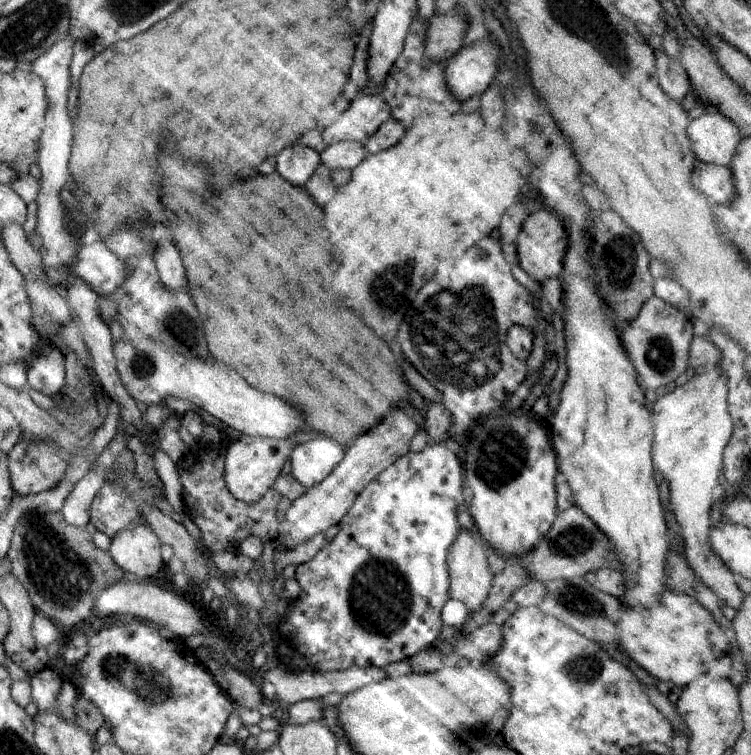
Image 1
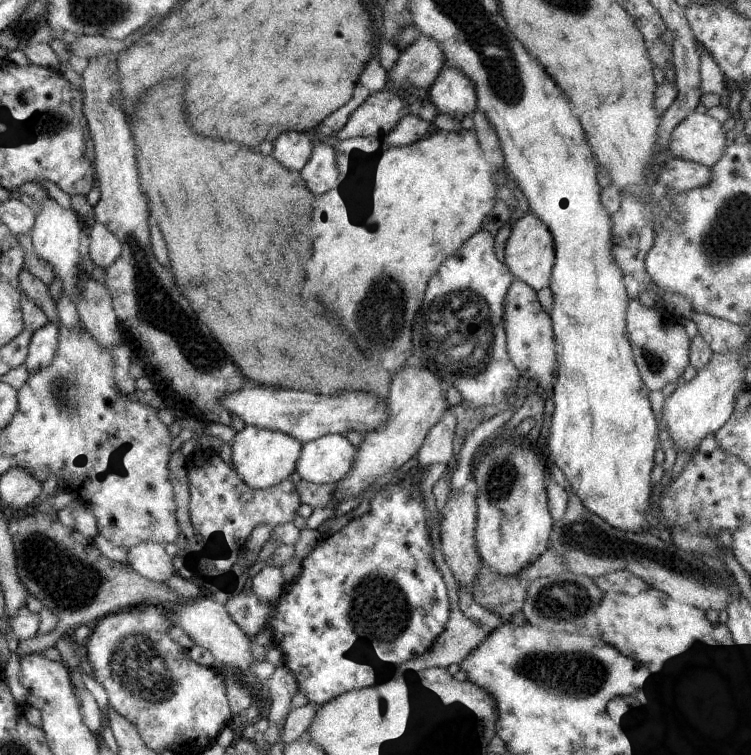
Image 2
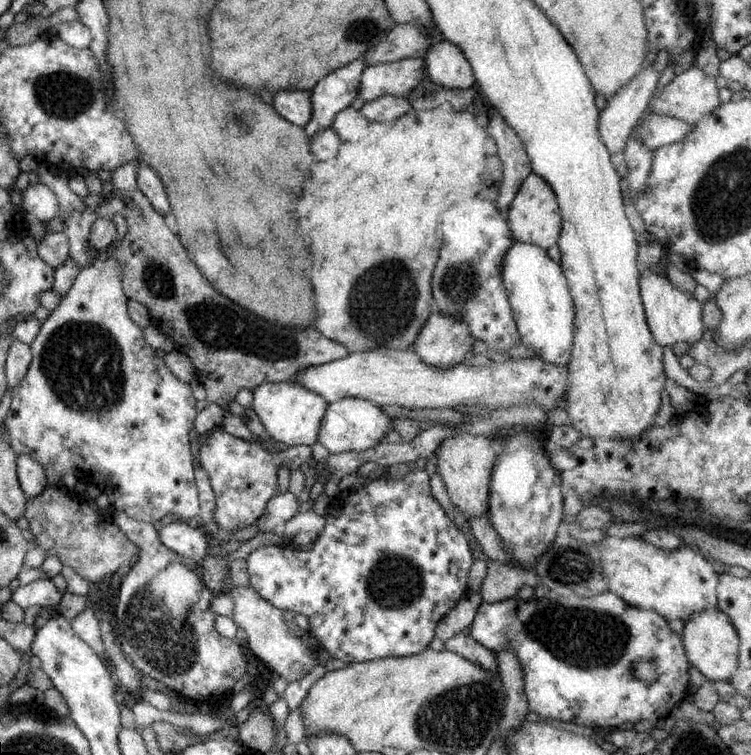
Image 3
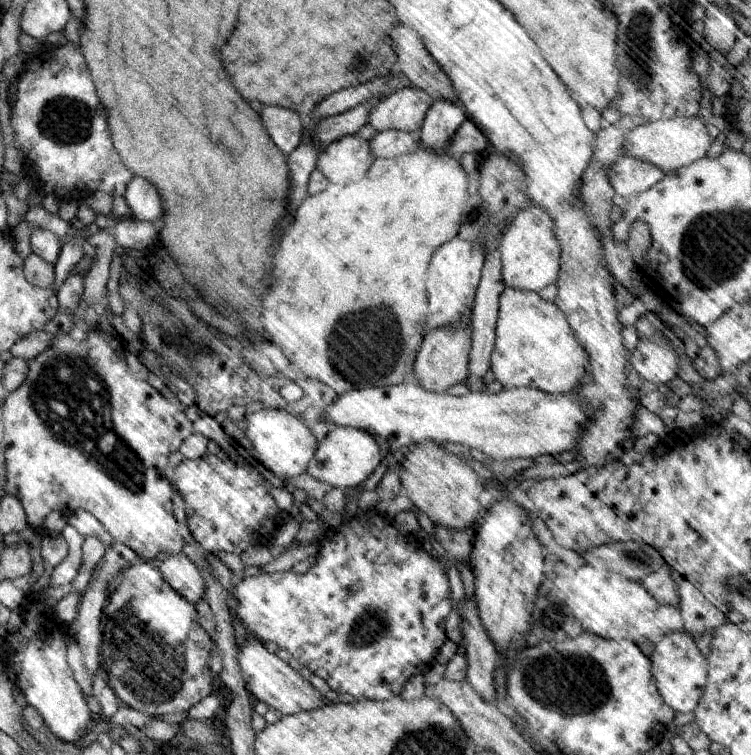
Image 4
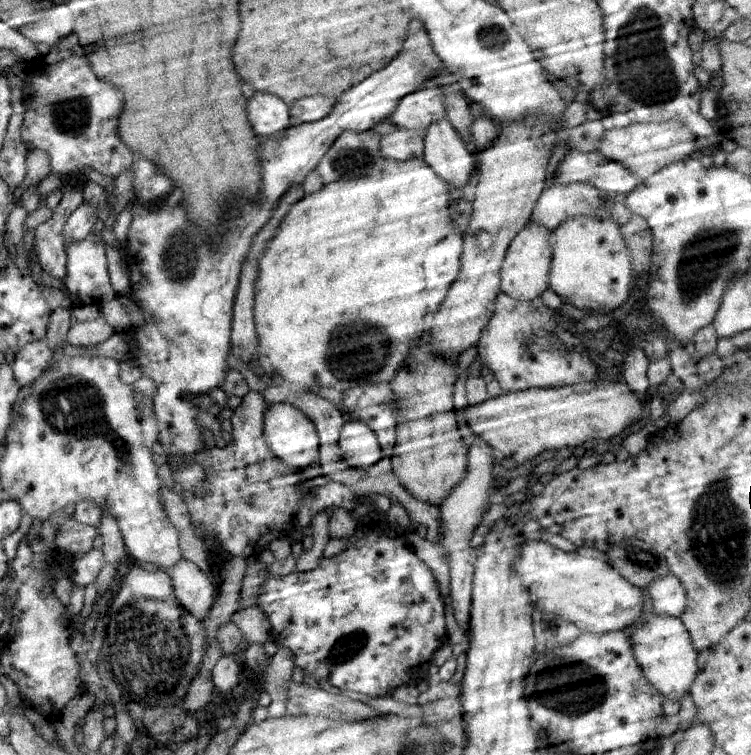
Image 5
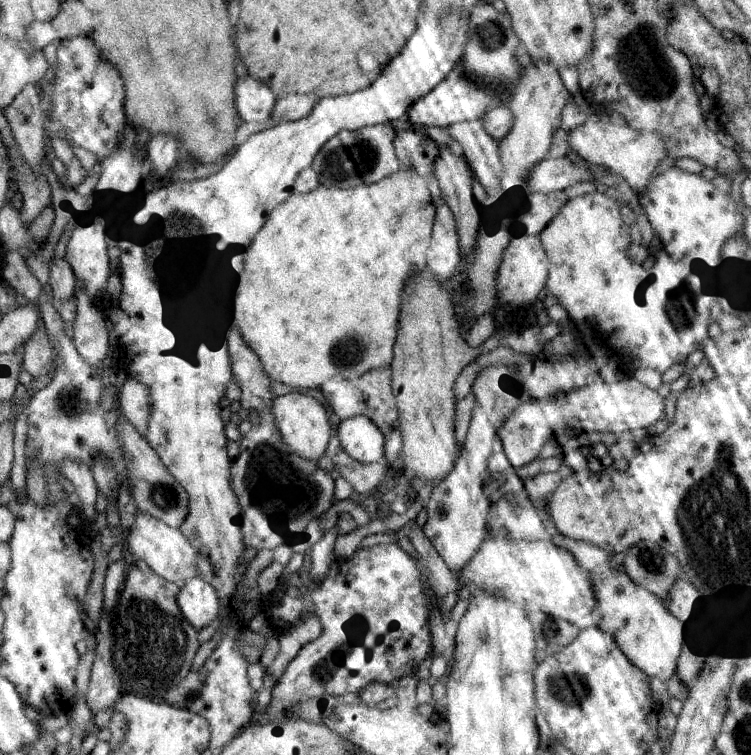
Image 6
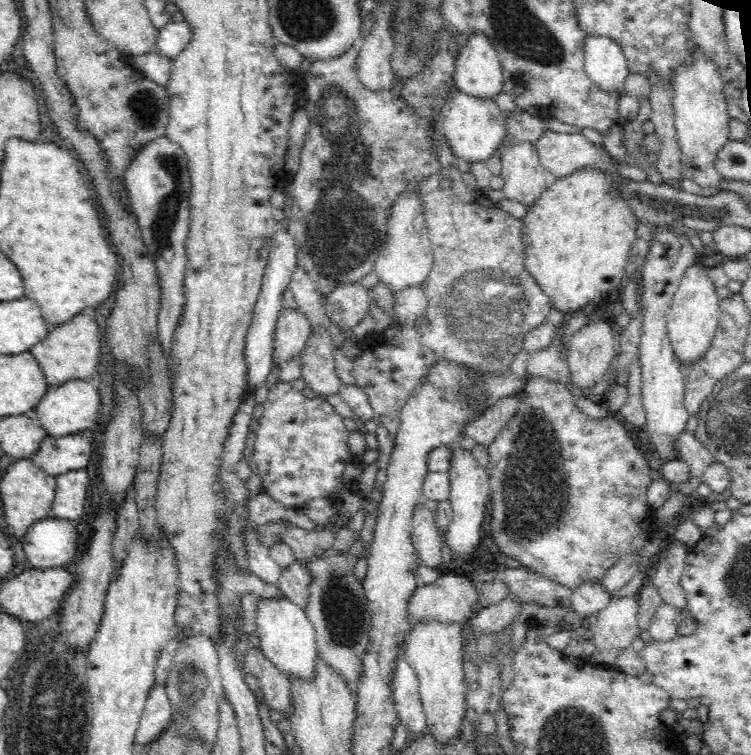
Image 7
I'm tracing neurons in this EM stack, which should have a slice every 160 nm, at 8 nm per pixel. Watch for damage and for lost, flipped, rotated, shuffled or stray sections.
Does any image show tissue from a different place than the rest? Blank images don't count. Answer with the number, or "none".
7

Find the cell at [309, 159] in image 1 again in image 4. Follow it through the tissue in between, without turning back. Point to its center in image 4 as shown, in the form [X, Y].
[286, 129]

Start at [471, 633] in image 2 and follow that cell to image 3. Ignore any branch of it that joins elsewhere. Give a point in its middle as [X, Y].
[462, 618]

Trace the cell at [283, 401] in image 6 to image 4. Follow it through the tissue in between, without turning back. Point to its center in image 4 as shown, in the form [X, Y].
[282, 442]

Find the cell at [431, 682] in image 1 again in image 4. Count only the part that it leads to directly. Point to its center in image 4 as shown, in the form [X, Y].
[416, 745]

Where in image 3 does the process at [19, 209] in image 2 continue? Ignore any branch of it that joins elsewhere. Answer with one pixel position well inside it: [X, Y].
[39, 200]

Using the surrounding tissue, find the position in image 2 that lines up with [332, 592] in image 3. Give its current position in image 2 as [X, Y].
[314, 626]

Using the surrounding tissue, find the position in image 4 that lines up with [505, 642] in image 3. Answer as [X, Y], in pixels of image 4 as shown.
[486, 680]

